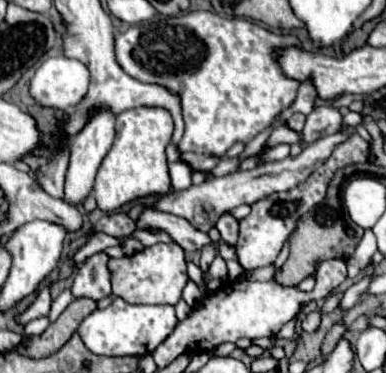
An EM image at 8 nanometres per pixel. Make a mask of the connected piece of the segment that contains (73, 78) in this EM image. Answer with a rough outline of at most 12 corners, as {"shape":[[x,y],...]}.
{"shape":[[47,59],[31,79],[43,107],[67,111],[87,95],[81,61]]}

